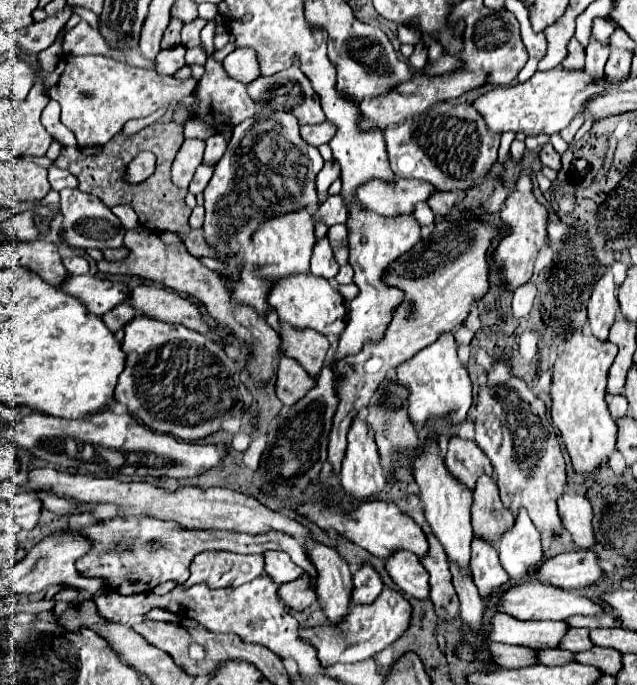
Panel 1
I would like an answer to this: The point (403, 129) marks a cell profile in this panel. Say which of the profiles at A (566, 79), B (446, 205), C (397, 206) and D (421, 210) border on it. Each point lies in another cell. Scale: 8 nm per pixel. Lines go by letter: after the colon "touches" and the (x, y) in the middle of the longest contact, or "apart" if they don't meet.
A: touches (484, 121)
B: touches (446, 190)
C: touches (419, 179)
D: apart

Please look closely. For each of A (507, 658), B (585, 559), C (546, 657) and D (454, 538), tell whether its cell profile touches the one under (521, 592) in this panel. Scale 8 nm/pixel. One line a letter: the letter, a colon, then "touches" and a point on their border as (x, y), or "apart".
A: apart
B: touches (562, 588)
C: apart
D: apart

